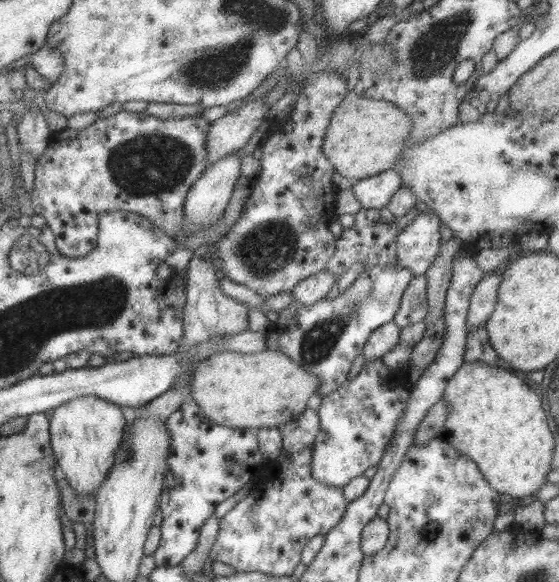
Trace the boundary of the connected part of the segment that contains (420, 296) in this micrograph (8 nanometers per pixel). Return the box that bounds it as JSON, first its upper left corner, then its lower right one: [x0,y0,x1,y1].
[393,275,428,329]

